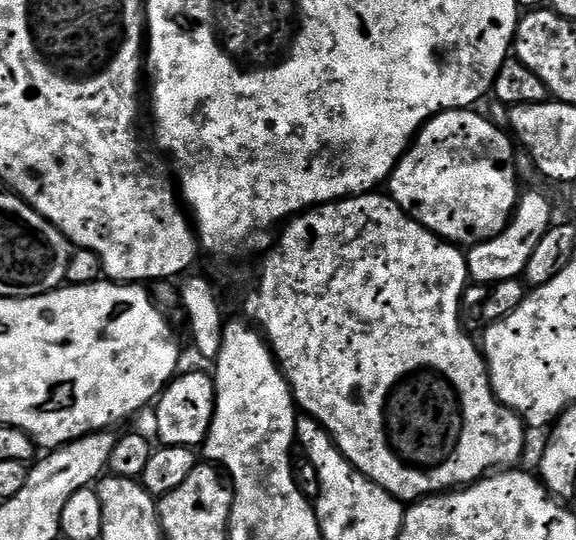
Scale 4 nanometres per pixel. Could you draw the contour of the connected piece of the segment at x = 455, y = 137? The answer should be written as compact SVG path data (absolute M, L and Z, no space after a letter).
M452 109L449 113L440 113L433 117L432 120L425 121L424 128L416 134L414 140L409 144L407 151L404 152L404 156L401 157L400 162L394 167L391 177L386 182L387 192L392 200L398 203L398 207L402 207L402 211L409 213L416 222L427 227L437 237L445 241L451 241L457 247L481 245L482 242L489 241L492 237L497 237L508 226L509 221L512 220L512 212L516 210L516 202L520 200L522 192L522 186L516 182L516 161L512 158L513 138L507 132L504 134L494 122L487 121L482 114L476 112L480 111Z

